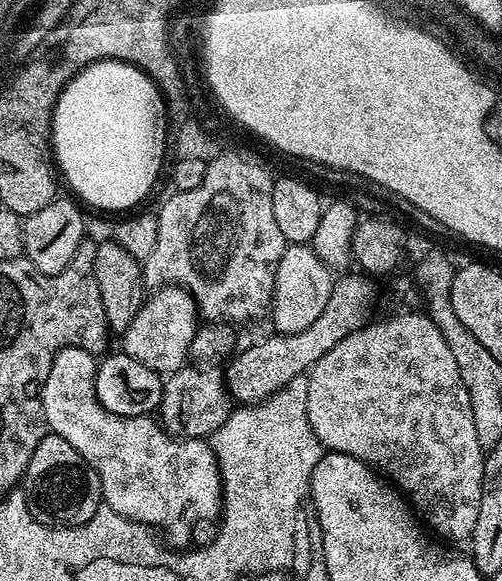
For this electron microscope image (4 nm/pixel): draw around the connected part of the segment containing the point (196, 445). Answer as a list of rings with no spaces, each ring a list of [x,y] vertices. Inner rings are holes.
[[[67,346],[56,353],[50,364],[50,376],[46,376],[46,384],[40,389],[49,431],[62,436],[62,440],[72,445],[78,451],[78,456],[82,456],[82,460],[86,460],[86,464],[94,468],[100,481],[103,505],[114,508],[114,512],[118,512],[123,518],[129,518],[131,522],[158,528],[169,543],[191,543],[188,541],[192,538],[195,526],[200,526],[203,522],[215,523],[222,514],[224,483],[220,480],[216,454],[203,438],[173,438],[164,431],[155,417],[140,415],[123,418],[108,412],[95,395],[97,365],[97,359],[89,350],[77,346]]]

